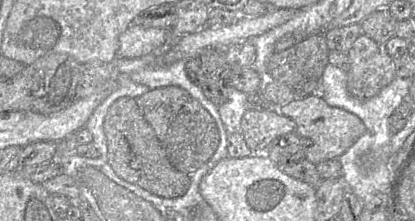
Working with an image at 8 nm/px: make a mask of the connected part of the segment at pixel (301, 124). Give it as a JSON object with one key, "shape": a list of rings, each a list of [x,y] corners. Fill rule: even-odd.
{"shape":[[[319,93],[294,97],[278,107],[278,110],[296,123],[296,133],[309,140],[306,159],[314,165],[339,158],[365,133],[365,125],[359,117],[328,105]]]}

